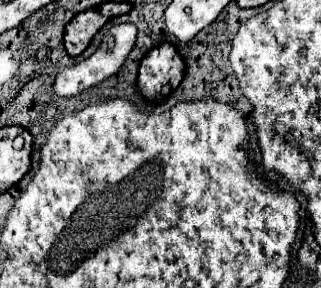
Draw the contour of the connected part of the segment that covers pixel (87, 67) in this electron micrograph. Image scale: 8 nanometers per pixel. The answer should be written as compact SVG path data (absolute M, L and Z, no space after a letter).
M116 24L114 26L114 36L108 36L108 38L104 36L100 48L90 58L86 58L86 60L78 62L78 64L68 66L68 68L58 72L58 76L56 76L54 84L52 84L54 94L58 94L58 96L76 96L82 90L86 90L86 88L98 84L98 82L106 80L108 76L116 74L120 70L120 66L124 64L128 52L132 50L134 42L136 42L136 26L134 24Z

